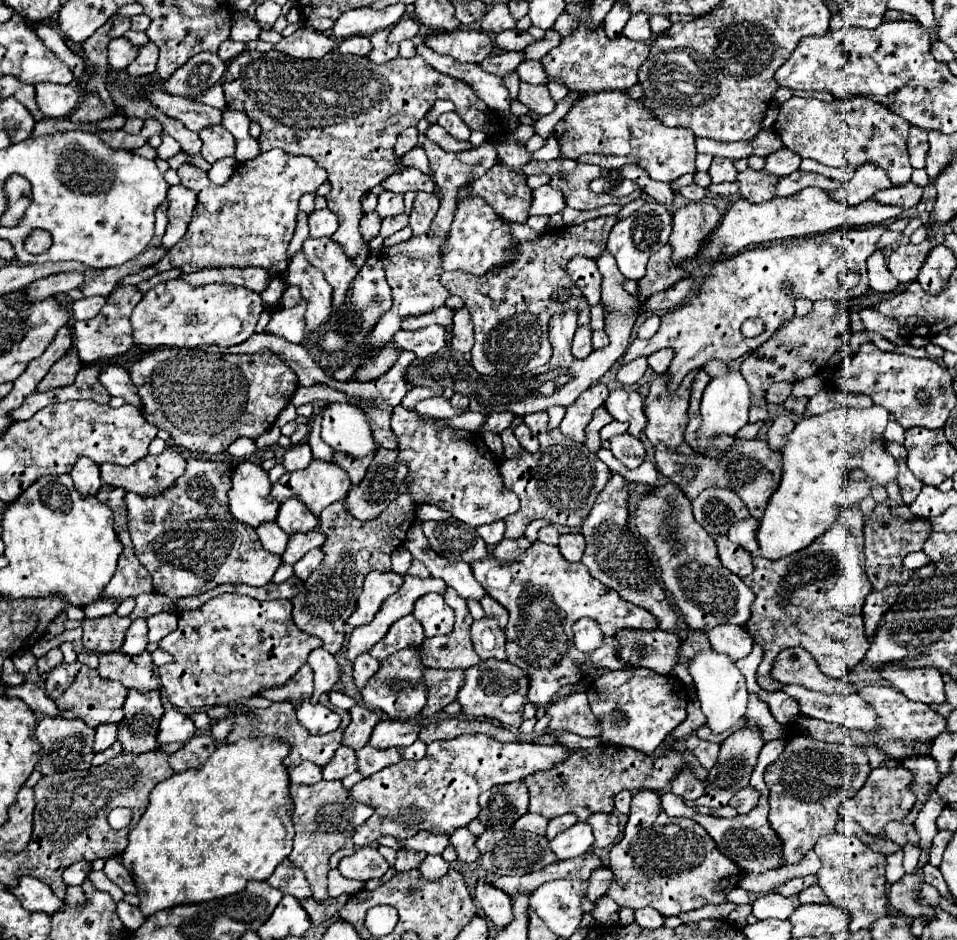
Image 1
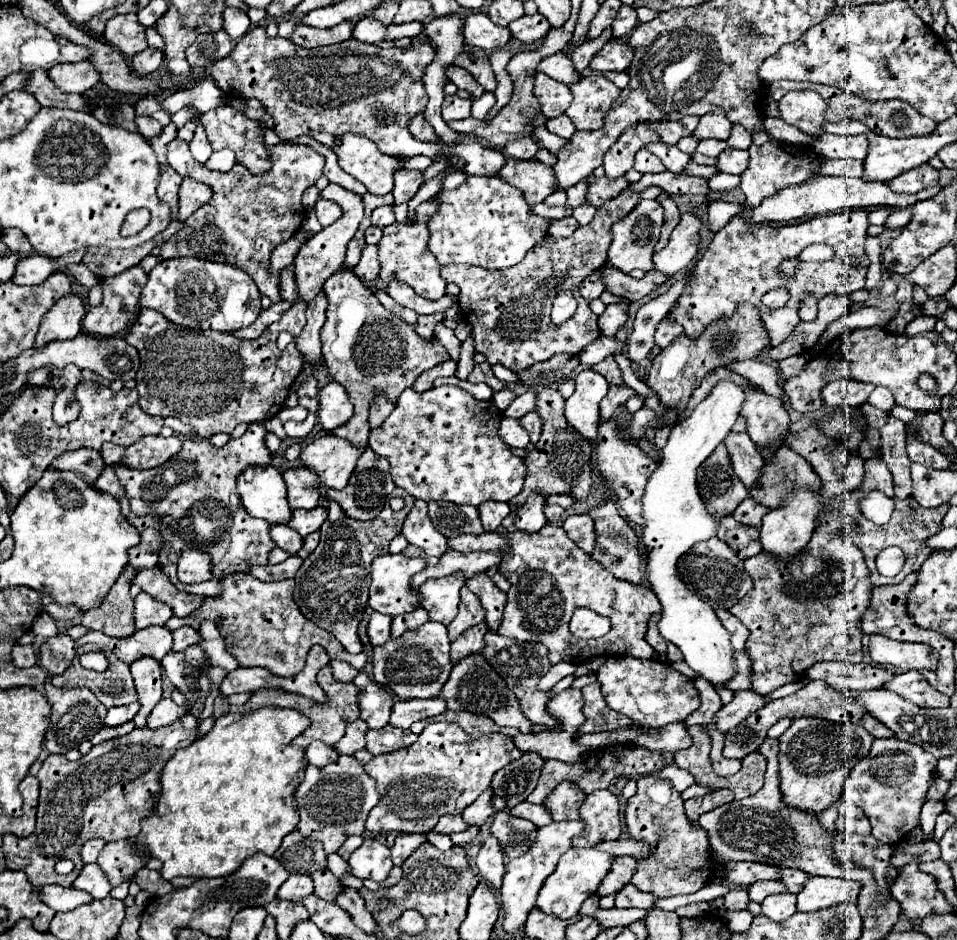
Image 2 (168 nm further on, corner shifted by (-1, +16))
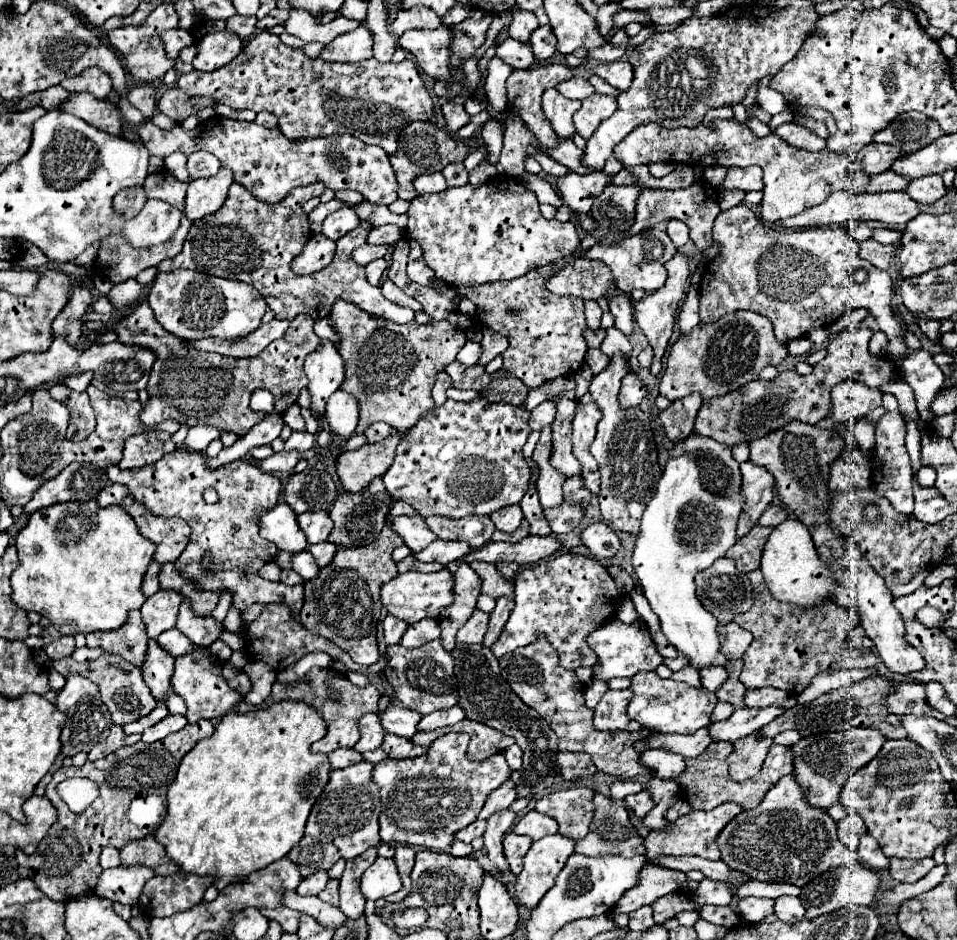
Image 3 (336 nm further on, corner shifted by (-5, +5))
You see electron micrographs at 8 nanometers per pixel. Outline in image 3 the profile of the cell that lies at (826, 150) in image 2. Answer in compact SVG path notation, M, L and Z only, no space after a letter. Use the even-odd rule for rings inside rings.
M873 143L871 147L865 147L859 155L859 161L863 163L863 171L867 171L869 175L877 175L887 171L897 159L901 159L905 153L899 147L891 147L891 145L879 145Z

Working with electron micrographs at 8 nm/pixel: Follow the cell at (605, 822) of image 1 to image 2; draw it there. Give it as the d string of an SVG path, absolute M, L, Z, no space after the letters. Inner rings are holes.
M595 790L579 808L581 820L587 824L583 836L575 838L575 846L593 846L603 840L615 840L621 834L619 800L609 790Z

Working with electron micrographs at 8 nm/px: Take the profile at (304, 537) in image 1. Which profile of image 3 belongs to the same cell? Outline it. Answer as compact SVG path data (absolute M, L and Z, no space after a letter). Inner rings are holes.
M305 511L297 515L297 523L307 535L309 543L323 543L327 541L327 535L331 533L331 519L327 511Z

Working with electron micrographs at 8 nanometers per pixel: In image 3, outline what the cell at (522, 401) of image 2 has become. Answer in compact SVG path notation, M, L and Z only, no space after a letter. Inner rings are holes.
M547 401L547 403L541 403L537 405L533 411L531 411L531 419L529 419L529 425L535 429L535 431L541 431L543 427L551 425L553 419L555 419L555 403L553 401Z

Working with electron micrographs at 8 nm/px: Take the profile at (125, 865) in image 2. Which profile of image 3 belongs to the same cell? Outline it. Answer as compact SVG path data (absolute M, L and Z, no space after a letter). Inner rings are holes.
M153 835L129 841L121 849L121 855L123 855L123 865L137 865L137 863L147 865L155 869L157 875L173 875L181 869L167 857L165 847L159 841L155 841Z

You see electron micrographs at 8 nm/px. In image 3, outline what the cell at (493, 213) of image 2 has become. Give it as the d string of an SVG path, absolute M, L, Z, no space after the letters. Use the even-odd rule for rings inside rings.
M497 177L497 179L491 179L491 181L483 183L483 185L479 185L479 187L467 183L467 185L463 185L463 187L447 187L445 191L435 193L435 195L419 195L417 199L411 201L411 207L409 207L409 211L407 211L407 217L409 217L409 219L407 219L407 235L409 235L411 239L415 239L415 241L421 245L421 249L423 249L423 259L425 259L427 265L435 271L437 279L441 279L441 281L445 281L447 285L453 285L453 287L459 287L459 285L463 285L463 287L473 287L473 285L483 285L483 283L495 283L495 281L511 281L511 279L517 279L517 277L521 277L521 275L533 271L533 269L539 269L539 267L545 267L545 265L551 265L551 263L557 263L557 261L569 257L569 255L579 247L579 243L581 243L575 225L573 225L571 221L561 223L561 221L557 221L557 219L545 219L545 217L541 215L541 211L539 211L539 201L537 201L535 193L529 191L529 189L525 189L525 187L521 185L521 181L517 181L515 177Z

